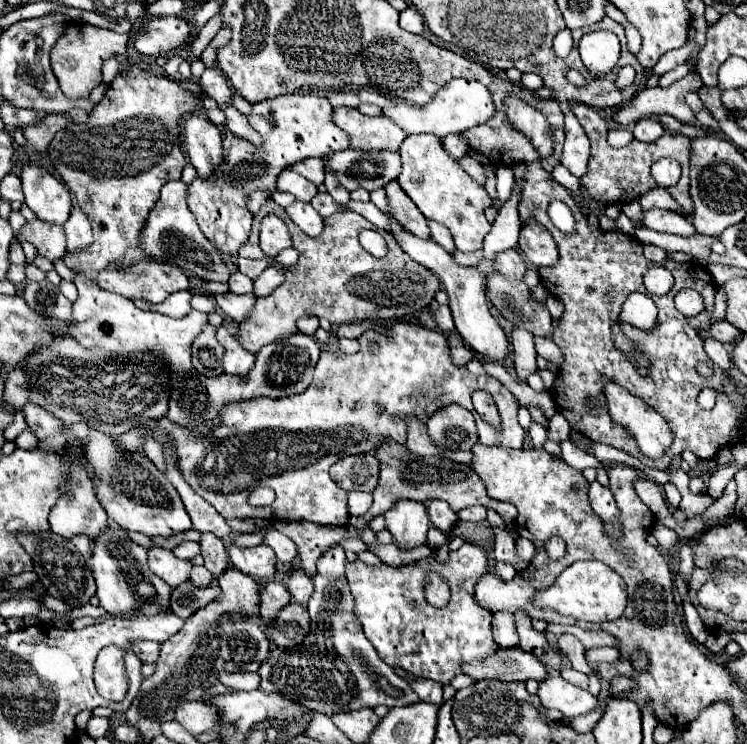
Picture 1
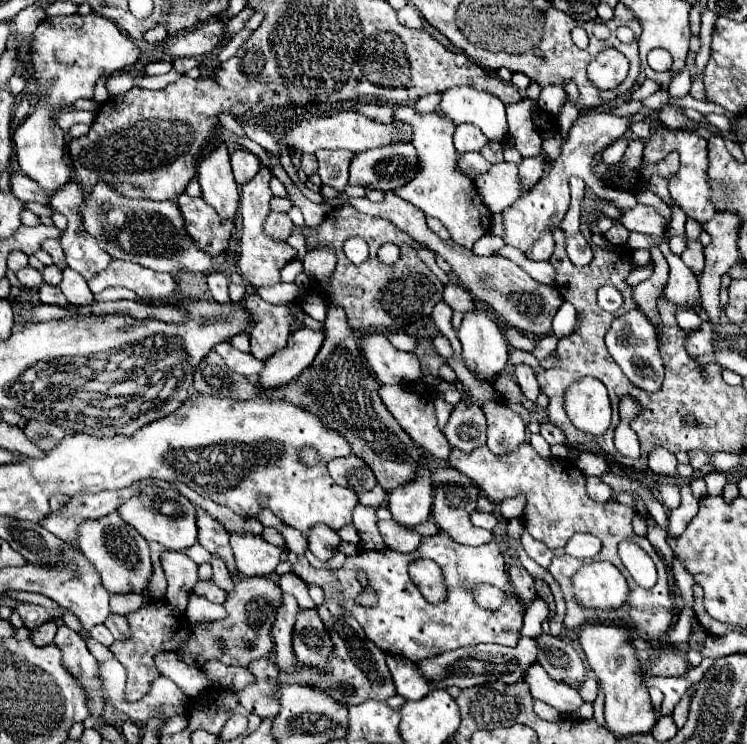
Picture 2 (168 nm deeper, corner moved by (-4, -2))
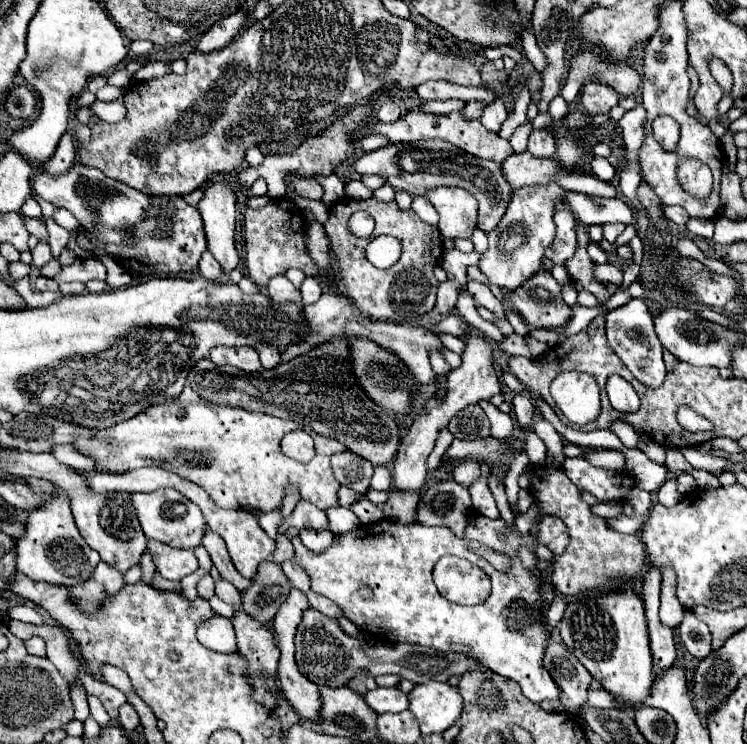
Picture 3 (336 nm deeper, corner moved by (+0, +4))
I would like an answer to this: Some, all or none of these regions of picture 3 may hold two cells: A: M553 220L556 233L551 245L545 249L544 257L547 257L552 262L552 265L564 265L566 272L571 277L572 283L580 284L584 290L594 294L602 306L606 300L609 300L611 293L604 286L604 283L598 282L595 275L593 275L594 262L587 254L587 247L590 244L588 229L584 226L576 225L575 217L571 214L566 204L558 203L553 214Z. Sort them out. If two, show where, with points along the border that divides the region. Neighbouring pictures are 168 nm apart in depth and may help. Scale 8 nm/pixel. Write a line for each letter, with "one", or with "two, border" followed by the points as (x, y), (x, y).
A: two, border (576, 225), (576, 248), (574, 254), (564, 264)

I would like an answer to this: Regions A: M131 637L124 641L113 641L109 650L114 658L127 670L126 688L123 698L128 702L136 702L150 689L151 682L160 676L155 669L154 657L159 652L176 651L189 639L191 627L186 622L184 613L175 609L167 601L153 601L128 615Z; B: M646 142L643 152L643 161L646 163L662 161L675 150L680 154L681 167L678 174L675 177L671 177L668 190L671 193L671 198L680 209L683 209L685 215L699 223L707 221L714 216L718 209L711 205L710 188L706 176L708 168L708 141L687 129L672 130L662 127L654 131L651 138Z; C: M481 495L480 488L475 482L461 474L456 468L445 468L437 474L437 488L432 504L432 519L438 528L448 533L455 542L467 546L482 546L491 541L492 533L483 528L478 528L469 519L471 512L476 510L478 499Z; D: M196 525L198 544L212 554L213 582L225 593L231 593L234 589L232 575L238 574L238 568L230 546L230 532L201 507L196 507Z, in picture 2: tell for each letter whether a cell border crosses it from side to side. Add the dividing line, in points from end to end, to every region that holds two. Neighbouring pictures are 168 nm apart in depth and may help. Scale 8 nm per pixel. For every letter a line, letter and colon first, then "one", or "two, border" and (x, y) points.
A: one
B: one
C: one
D: two, border (212, 555), (217, 554), (232, 574)

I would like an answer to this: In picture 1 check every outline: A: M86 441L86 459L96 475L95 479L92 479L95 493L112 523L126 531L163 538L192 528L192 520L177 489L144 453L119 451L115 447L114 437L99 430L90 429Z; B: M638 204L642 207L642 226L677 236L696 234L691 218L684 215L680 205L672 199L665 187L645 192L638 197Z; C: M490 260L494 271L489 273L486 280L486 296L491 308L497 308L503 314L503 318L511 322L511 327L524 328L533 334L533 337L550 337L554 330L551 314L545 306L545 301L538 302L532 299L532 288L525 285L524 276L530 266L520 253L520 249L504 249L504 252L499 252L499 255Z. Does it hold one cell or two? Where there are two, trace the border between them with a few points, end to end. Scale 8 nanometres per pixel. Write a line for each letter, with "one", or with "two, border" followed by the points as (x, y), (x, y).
A: one
B: two, border (642, 209), (658, 207), (677, 211), (683, 215)
C: one

